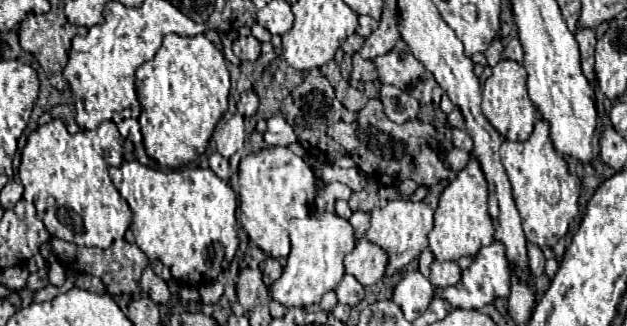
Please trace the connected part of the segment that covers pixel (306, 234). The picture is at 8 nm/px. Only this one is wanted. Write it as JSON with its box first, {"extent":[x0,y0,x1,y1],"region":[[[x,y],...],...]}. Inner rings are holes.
{"extent":[269,212,355,308],"region":[[[315,212],[303,220],[297,218],[291,220],[289,236],[291,236],[291,252],[287,256],[287,264],[283,268],[281,278],[269,286],[269,294],[275,302],[283,304],[285,308],[293,306],[305,308],[311,304],[319,304],[321,296],[325,292],[335,290],[345,274],[343,258],[355,246],[353,228],[349,220],[343,220],[337,214]]]}

